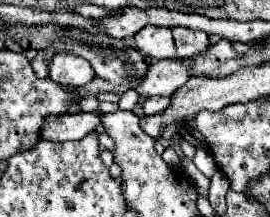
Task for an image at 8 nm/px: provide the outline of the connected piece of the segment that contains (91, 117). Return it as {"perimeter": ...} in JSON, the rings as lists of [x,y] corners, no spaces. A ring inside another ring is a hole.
{"perimeter":[[[79,112],[67,116],[47,116],[43,120],[41,140],[51,142],[67,142],[67,140],[81,140],[85,134],[93,132],[99,124],[99,116],[95,112]]]}

